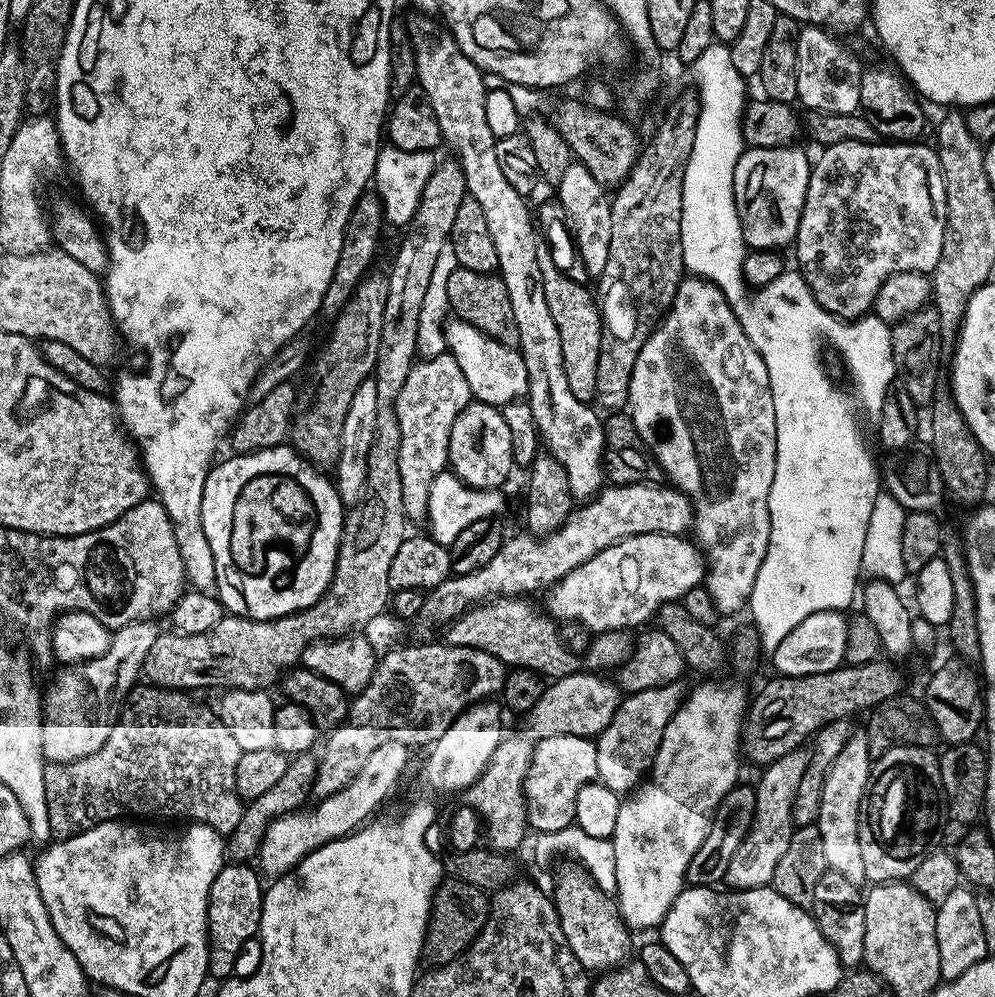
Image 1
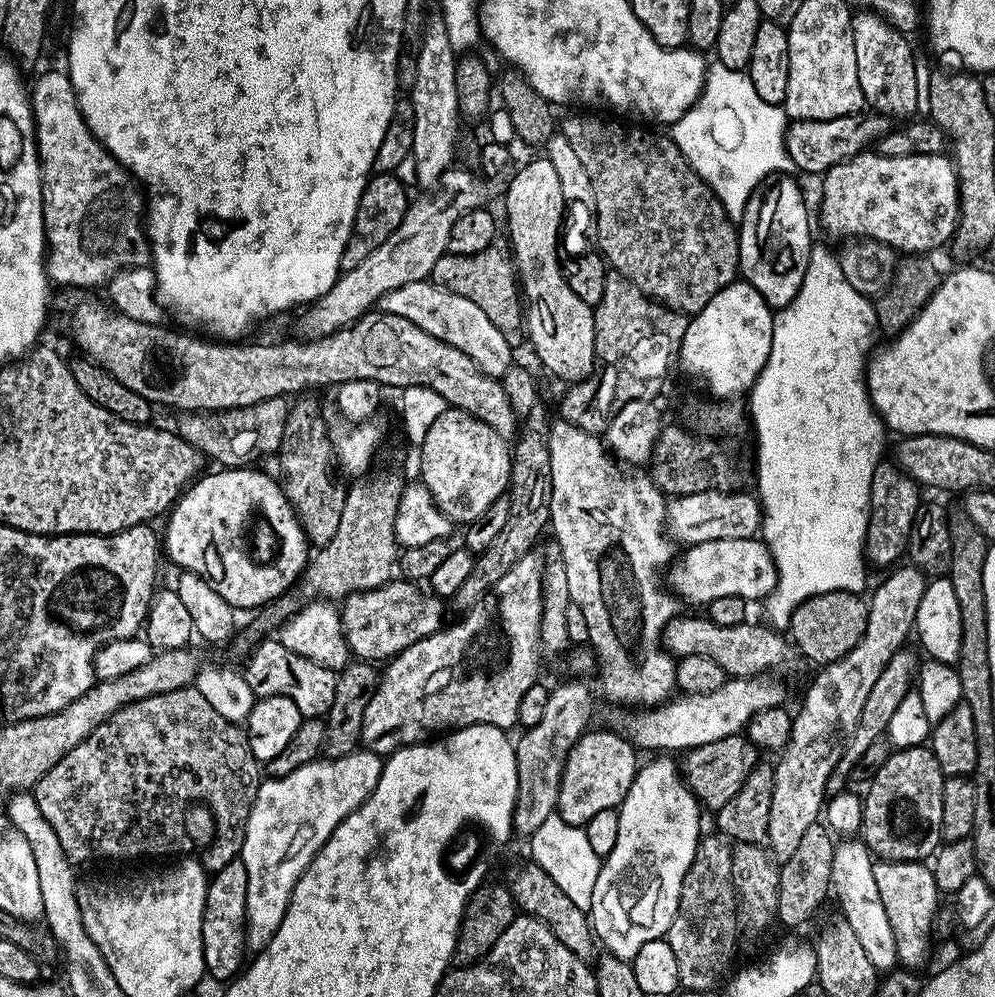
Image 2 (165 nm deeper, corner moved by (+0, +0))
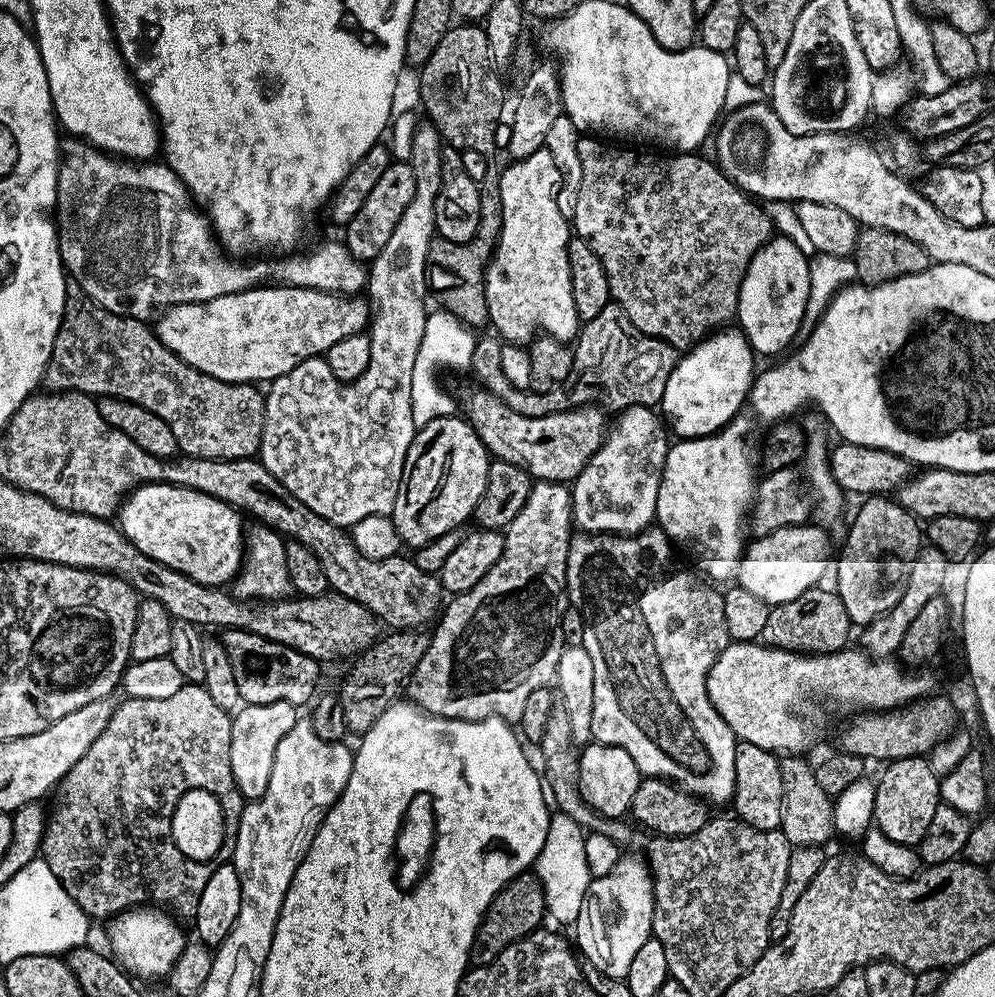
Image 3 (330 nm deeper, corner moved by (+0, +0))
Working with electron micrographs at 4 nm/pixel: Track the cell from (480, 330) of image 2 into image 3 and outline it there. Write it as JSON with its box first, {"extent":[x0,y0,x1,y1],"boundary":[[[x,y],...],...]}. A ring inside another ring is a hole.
{"extent":[154,286,370,384],"boundary":[[[257,286],[245,292],[222,294],[222,298],[210,298],[206,302],[173,304],[159,313],[160,321],[154,324],[156,337],[182,362],[194,366],[202,374],[210,374],[216,380],[231,384],[271,382],[285,376],[294,366],[312,356],[323,357],[342,338],[363,332],[370,324],[370,304],[360,294],[337,294],[313,288]]]}

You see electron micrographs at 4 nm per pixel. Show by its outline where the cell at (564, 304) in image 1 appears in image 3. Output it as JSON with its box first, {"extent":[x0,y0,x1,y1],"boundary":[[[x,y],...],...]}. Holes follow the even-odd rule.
{"extent":[484,147,582,342],"boundary":[[[545,147],[521,160],[512,160],[509,165],[500,173],[502,230],[484,275],[488,319],[491,327],[496,327],[495,335],[508,342],[528,342],[541,334],[565,342],[575,341],[582,321],[574,310],[574,294],[570,294],[570,224],[562,210],[558,210],[556,201],[560,171],[558,166],[554,166],[554,158]]]}

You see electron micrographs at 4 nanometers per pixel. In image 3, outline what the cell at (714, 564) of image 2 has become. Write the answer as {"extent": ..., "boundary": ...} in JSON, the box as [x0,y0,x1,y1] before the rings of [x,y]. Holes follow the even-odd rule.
{"extent":[738,523,830,606],"boundary":[[[815,523],[799,524],[798,526],[790,526],[782,530],[774,530],[774,534],[766,534],[765,536],[756,536],[755,539],[745,547],[743,556],[740,557],[740,566],[738,569],[738,584],[739,587],[750,590],[750,594],[756,595],[757,598],[762,598],[762,602],[766,602],[770,606],[781,604],[782,602],[794,602],[794,598],[798,598],[798,594],[806,594],[806,590],[817,587],[821,583],[820,580],[824,576],[824,571],[829,571],[830,560],[828,564],[828,536],[820,528],[815,528]]]}

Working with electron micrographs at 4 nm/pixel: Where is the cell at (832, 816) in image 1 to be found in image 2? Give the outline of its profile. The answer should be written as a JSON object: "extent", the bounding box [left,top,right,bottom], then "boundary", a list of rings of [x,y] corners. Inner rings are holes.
{"extent":[832,838,898,974],"boundary":[[[844,838],[836,844],[832,883],[834,900],[840,903],[842,919],[850,922],[854,935],[862,941],[870,962],[877,973],[887,974],[897,967],[898,946],[894,946],[894,930],[890,930],[890,918],[886,918],[886,906],[882,906],[882,894],[878,894],[878,885],[874,882],[872,869],[874,857],[868,851],[863,839]]]}

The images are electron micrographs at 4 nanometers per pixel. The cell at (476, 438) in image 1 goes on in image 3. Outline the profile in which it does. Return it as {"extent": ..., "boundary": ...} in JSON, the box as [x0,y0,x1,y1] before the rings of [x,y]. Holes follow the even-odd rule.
{"extent":[390,414,491,550],"boundary":[[[456,414],[443,416],[417,429],[410,450],[407,451],[403,476],[390,513],[401,543],[415,550],[422,545],[428,545],[434,538],[449,533],[450,530],[463,527],[471,519],[479,498],[482,498],[491,461],[491,453],[465,417]]]}

